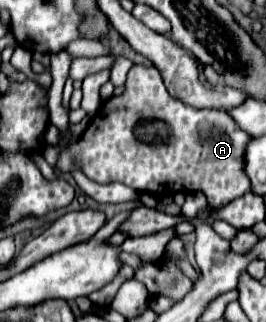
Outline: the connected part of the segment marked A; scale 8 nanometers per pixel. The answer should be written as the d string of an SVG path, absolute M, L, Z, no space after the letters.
M132 66L124 92L100 106L76 144L60 150L58 168L64 172L80 170L98 184L122 182L138 192L140 182L170 182L174 192L202 190L210 204L220 204L232 202L250 190L250 182L244 178L244 146L248 142L250 134L244 134L244 130L240 130L224 110L196 110L168 94L162 76L154 66Z

